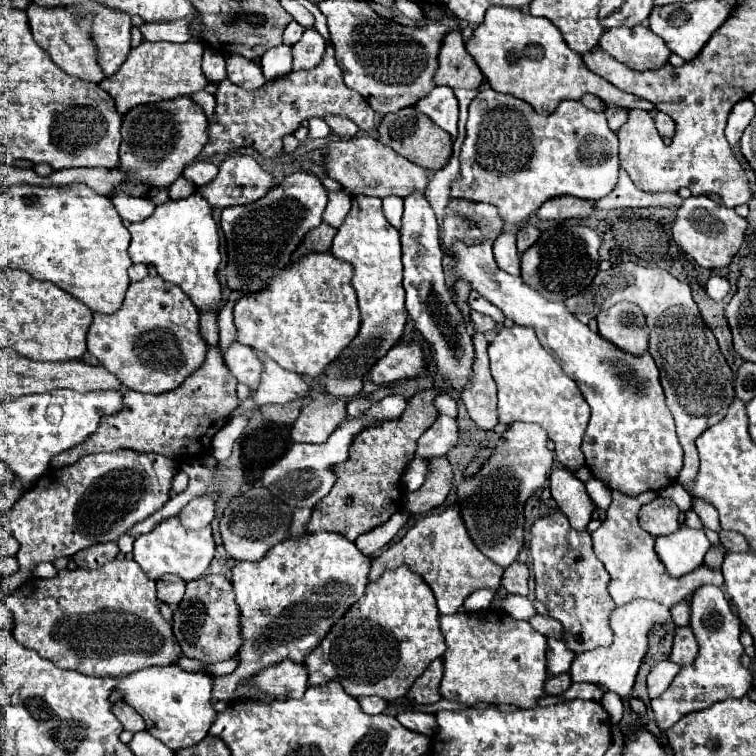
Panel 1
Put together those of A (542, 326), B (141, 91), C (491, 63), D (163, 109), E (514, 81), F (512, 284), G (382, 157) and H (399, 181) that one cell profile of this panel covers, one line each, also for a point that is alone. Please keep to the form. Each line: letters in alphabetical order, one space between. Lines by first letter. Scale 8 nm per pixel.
A F
B
C E
D
G H

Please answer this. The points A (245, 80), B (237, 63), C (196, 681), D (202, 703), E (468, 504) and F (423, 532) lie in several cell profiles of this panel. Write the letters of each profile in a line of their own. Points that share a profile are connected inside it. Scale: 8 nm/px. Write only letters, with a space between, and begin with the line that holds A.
A B
C D
E
F

